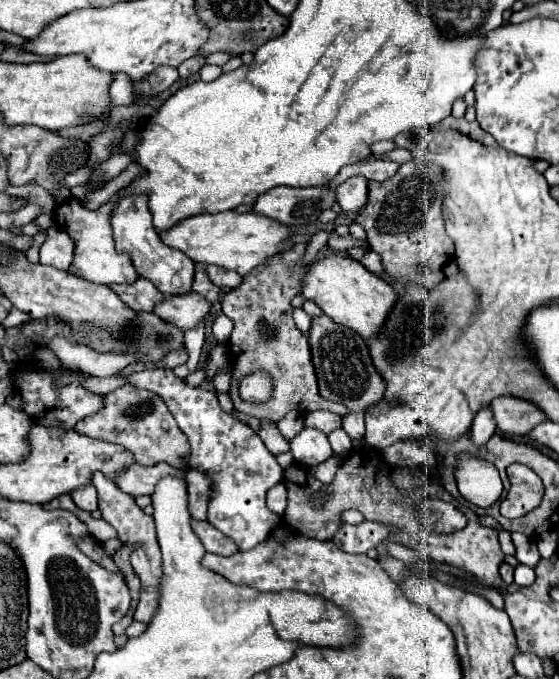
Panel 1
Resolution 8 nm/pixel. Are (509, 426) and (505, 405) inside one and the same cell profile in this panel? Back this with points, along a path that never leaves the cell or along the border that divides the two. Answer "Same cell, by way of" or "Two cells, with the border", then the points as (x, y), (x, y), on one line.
Same cell, by way of (515, 415)

